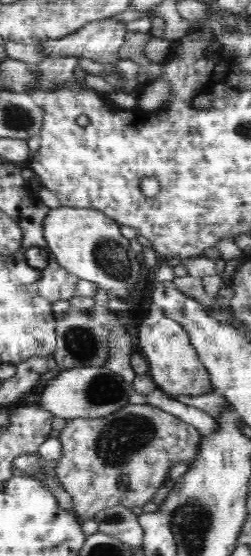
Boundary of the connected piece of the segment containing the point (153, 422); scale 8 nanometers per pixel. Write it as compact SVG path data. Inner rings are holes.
M129 402L125 407L106 417L69 420L58 438L61 455L54 462L56 467L54 473L60 480L60 485L71 495L74 515L77 521L83 524L87 519L92 519L98 511L115 506L143 507L149 500L153 500L159 487L169 479L168 475L173 466L181 462L187 464L194 462L202 437L193 425L181 422L179 418L159 407Z

